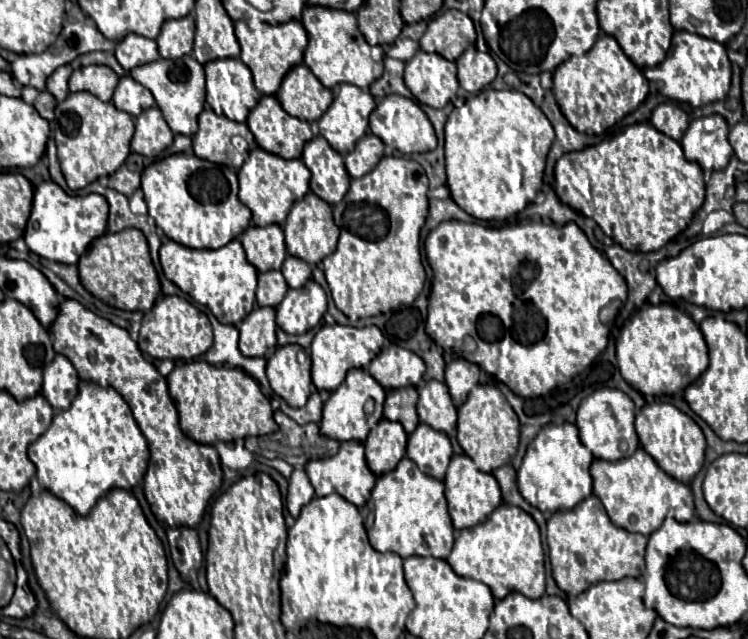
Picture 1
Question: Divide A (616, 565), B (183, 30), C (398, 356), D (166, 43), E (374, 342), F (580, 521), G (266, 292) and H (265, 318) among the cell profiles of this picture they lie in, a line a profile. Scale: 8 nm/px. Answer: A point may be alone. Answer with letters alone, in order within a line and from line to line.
A F
B D
C
E
G
H

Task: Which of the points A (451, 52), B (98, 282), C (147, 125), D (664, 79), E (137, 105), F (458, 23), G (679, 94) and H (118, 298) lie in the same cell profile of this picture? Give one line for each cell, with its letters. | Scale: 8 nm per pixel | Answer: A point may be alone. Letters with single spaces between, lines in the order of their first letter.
A F
B H
C
D G
E

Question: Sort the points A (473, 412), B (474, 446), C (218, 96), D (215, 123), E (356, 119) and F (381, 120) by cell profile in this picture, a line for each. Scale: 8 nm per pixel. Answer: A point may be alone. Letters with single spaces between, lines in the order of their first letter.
A B
C
D
E
F

